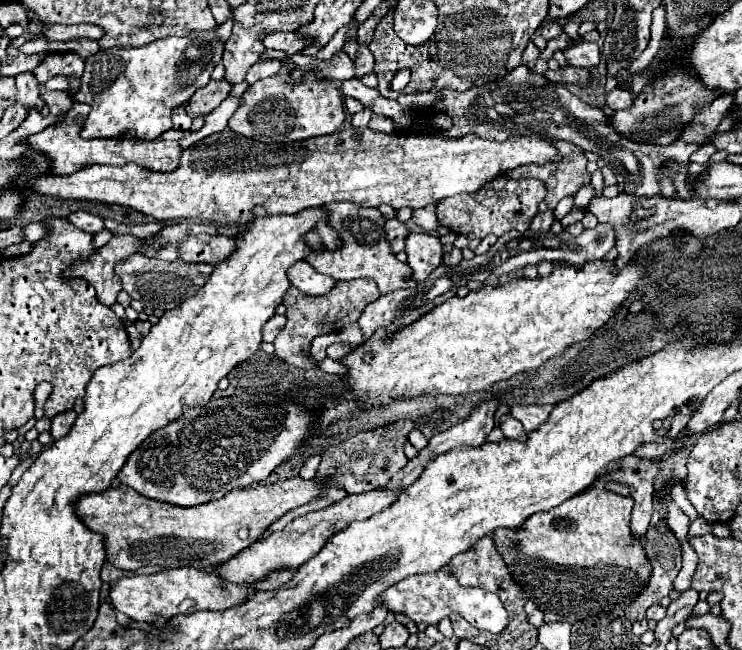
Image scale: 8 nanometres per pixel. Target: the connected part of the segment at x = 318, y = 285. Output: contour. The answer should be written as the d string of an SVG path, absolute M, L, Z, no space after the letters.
M298 261L288 269L288 279L290 283L300 289L306 295L326 295L336 281L328 275L318 273L310 263L306 261Z

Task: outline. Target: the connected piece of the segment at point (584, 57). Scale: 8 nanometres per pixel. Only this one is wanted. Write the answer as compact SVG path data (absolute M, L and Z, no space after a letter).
M588 41L574 43L572 47L564 49L564 55L566 55L568 63L574 67L592 69L592 67L598 67L598 63L600 63L600 47L596 47L594 43L588 43Z

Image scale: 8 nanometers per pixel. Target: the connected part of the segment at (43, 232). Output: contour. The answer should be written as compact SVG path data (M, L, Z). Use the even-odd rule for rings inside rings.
M42 222L30 223L23 227L24 240L35 243L47 235L47 230Z

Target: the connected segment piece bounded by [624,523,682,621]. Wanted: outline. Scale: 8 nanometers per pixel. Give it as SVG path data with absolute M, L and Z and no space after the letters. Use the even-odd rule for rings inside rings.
M658 523L658 525L650 525L650 527L648 527L648 533L646 533L646 537L644 537L644 551L648 551L646 557L648 557L648 561L652 563L652 575L650 575L648 584L644 587L636 600L632 602L632 605L628 605L628 607L624 609L624 613L626 613L626 617L628 617L630 621L640 621L640 619L644 619L644 611L646 611L646 609L670 594L673 589L673 581L680 571L680 567L682 567L682 545L680 545L680 541L676 539L676 535L670 531L670 527L664 525L664 523Z

